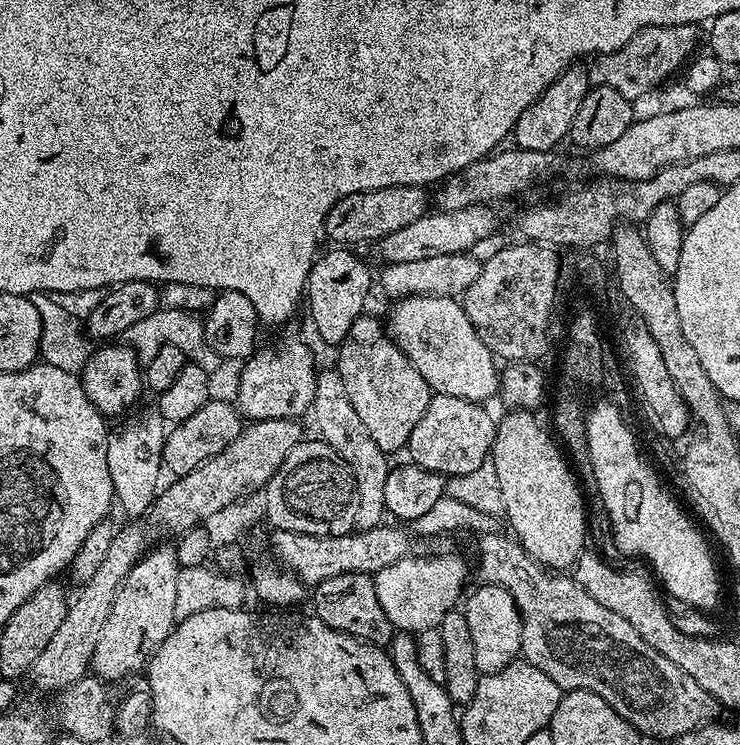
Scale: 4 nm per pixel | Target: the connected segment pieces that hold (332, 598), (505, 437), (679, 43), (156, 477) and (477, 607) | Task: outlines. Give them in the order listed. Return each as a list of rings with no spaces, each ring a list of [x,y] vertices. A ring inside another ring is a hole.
[[[347,572],[334,574],[334,578],[326,578],[326,582],[315,585],[310,592],[310,600],[314,614],[326,626],[334,630],[342,630],[351,636],[359,636],[367,644],[388,645],[392,640],[393,627],[390,618],[382,610],[382,602],[378,602],[378,590],[375,579],[367,572]]]
[[[508,410],[505,411],[505,413],[504,417],[499,417],[496,426],[496,437],[494,438],[490,459],[494,464],[495,473],[498,476],[498,485],[501,490],[502,502],[504,503],[502,512],[504,516],[508,515],[508,524],[512,527],[512,529],[510,529],[511,535],[523,546],[526,550],[526,554],[530,558],[534,558],[537,562],[544,565],[545,568],[549,570],[571,569],[573,565],[575,565],[577,558],[580,557],[580,553],[585,551],[586,544],[584,544],[584,535],[588,532],[588,520],[584,517],[584,496],[580,493],[579,486],[576,485],[576,476],[572,473],[571,466],[564,461],[563,454],[565,455],[565,453],[562,451],[561,445],[553,439],[547,427],[544,429],[543,426],[532,417],[535,415],[533,415],[531,411]]]
[[[651,24],[649,28],[643,28],[638,34],[634,34],[634,38],[626,42],[626,46],[622,46],[607,58],[601,59],[604,61],[597,68],[589,67],[588,79],[593,85],[601,84],[618,90],[618,94],[622,94],[627,100],[639,101],[639,96],[646,95],[655,84],[662,83],[671,72],[681,71],[685,61],[697,51],[695,48],[699,40],[701,43],[702,32],[699,27],[683,24],[674,26]]]
[[[152,406],[152,408],[137,410],[135,409],[132,413],[125,415],[118,422],[121,422],[118,426],[113,425],[105,440],[107,446],[106,464],[109,467],[113,497],[117,505],[119,507],[121,505],[128,514],[126,516],[130,518],[143,516],[151,507],[160,490],[160,476],[164,474],[163,456],[168,429],[168,422],[161,414],[159,407]]]
[[[481,583],[479,587],[467,593],[462,611],[474,638],[474,662],[482,674],[487,674],[510,666],[520,656],[522,622],[514,598],[502,585]]]

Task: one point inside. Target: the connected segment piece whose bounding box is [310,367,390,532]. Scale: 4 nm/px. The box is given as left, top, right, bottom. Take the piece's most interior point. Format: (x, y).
(338, 423)

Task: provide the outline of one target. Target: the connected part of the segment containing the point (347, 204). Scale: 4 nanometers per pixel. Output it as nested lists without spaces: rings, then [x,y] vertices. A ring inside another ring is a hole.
[[[386,186],[382,190],[366,190],[358,194],[350,194],[333,206],[330,214],[324,219],[323,235],[332,239],[336,246],[357,246],[379,242],[386,234],[394,234],[394,230],[402,230],[402,226],[410,226],[420,216],[429,211],[428,196],[423,187]]]

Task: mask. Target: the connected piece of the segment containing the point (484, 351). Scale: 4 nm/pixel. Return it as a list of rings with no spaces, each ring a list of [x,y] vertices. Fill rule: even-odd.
[[[401,296],[388,312],[386,331],[406,358],[426,378],[433,393],[488,402],[497,395],[500,372],[497,357],[478,338],[459,299],[451,296]]]

